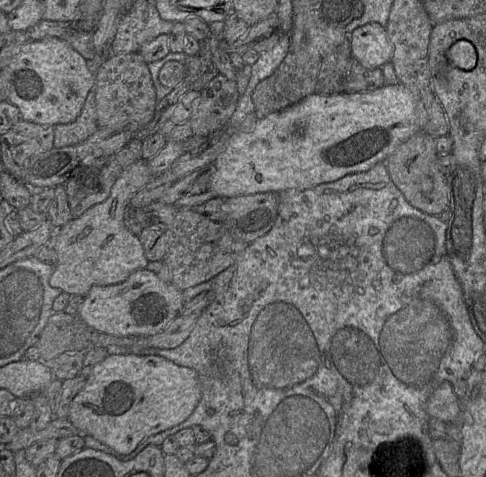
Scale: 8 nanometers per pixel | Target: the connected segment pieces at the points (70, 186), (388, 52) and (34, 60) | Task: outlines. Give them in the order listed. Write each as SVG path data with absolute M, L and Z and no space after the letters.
M114 156L84 160L78 165L64 184L73 217L104 202L122 169Z
M369 23L354 29L349 35L353 58L368 69L381 68L391 62L393 46L385 26Z
M61 38L31 41L4 68L8 99L20 112L22 120L55 126L68 124L80 115L85 100L95 84L95 72L89 62Z

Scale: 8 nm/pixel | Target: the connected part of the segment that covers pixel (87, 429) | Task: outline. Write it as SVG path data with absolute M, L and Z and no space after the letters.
M113 354L93 368L84 387L72 400L67 420L81 435L89 435L125 456L148 437L184 422L193 413L200 399L201 385L195 370L156 355Z

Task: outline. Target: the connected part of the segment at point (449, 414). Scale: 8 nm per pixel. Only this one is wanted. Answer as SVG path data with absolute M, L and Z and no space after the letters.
M442 382L429 396L427 402L429 417L438 418L446 423L459 419L461 415L461 401L454 393L452 383Z

